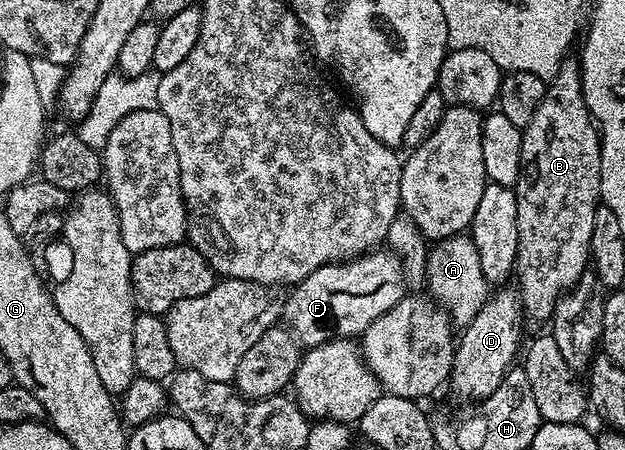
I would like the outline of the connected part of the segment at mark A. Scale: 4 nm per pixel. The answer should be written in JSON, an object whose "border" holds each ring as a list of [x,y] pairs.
{"border":[[[468,233],[439,240],[428,252],[425,276],[427,294],[448,312],[449,319],[456,325],[467,325],[474,321],[490,297],[490,284],[478,262],[478,249],[474,249],[474,241]]]}

